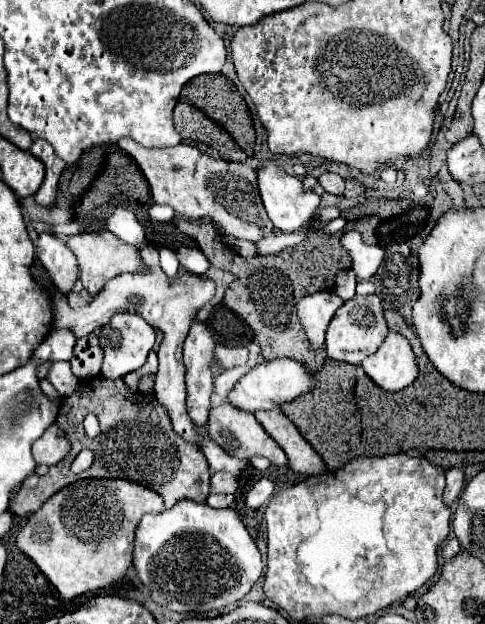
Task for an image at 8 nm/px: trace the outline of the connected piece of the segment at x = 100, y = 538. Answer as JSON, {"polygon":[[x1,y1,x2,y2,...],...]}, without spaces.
{"polygon":[[83,479,57,491,29,517,27,525,17,533,17,547,37,563,63,599,73,599,123,579,133,565,133,537,141,517,161,511,165,511,161,495,143,485,125,479]]}

